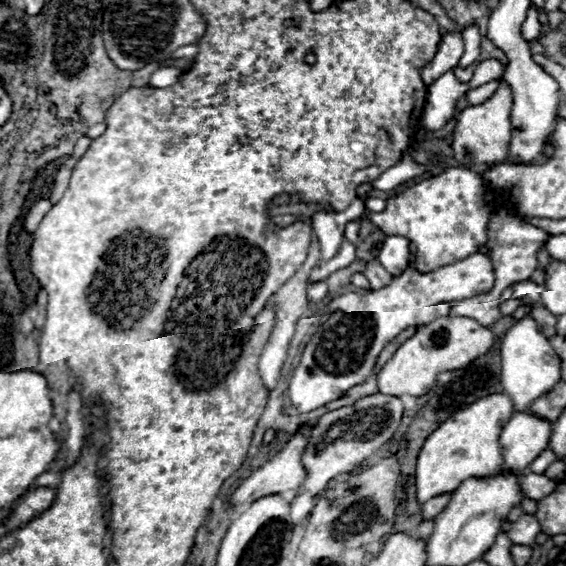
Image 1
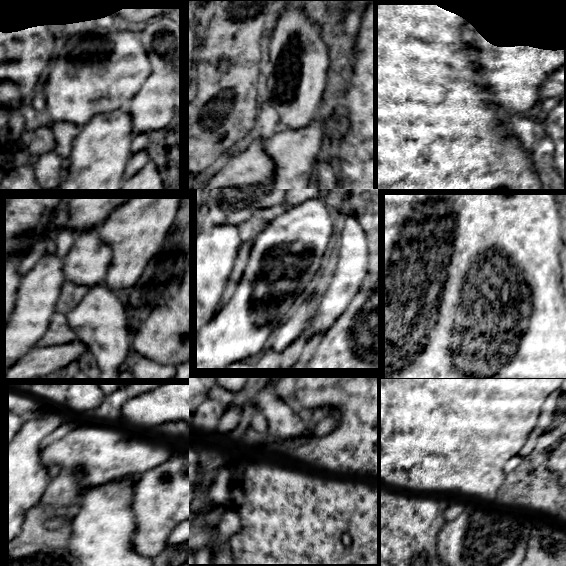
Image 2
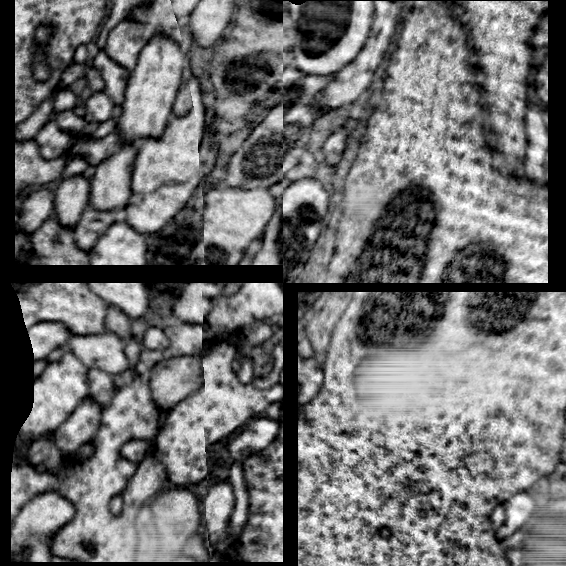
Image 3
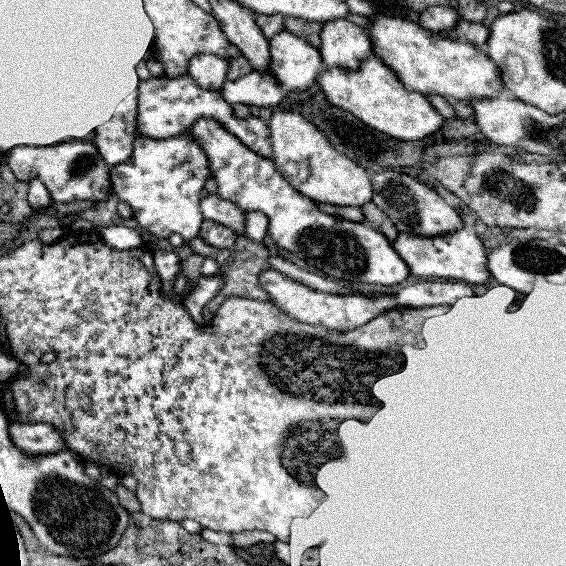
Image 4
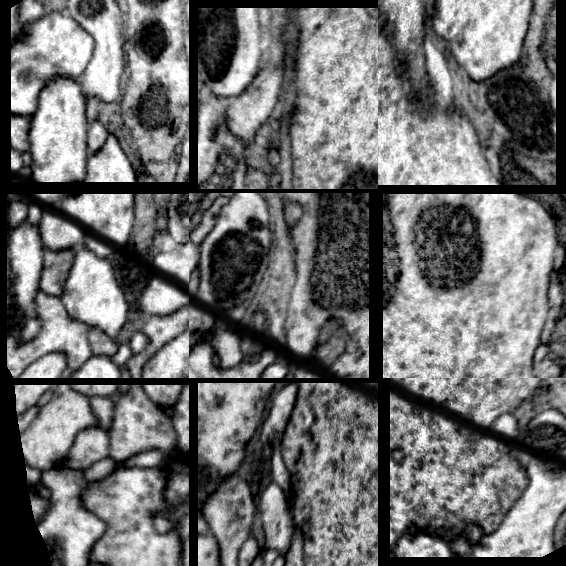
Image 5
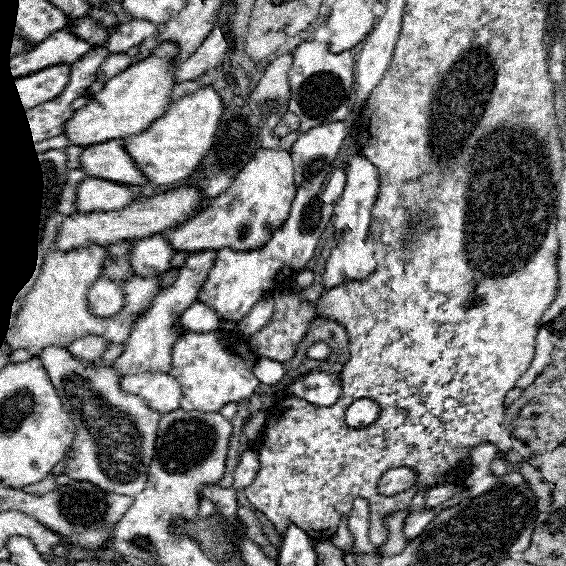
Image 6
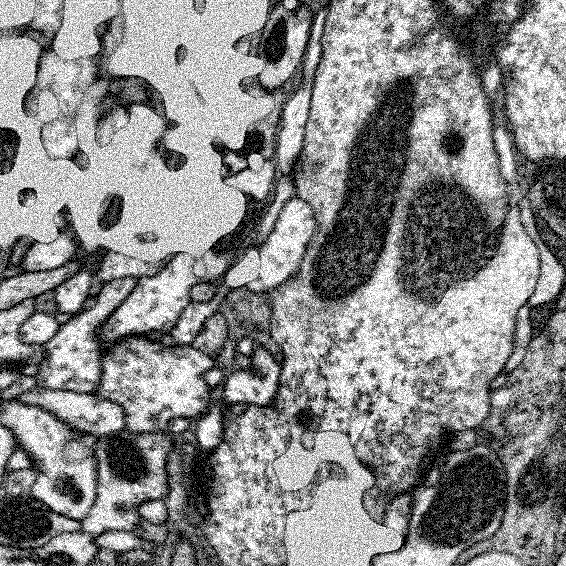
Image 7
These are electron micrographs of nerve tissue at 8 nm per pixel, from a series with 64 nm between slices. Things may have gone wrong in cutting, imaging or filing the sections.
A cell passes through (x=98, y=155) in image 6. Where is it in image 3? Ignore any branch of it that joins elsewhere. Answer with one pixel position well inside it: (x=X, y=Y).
(x=111, y=187)

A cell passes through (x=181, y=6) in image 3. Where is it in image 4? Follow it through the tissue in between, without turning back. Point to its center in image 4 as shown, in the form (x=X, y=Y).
(x=542, y=63)

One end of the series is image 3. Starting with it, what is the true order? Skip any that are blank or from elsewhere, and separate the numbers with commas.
3, 5, 1, 2, 4, 7, 6

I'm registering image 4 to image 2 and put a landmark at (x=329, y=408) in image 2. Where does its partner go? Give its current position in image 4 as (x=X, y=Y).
(x=217, y=330)

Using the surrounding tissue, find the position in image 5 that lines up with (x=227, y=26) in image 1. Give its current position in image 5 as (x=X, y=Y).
(x=482, y=469)

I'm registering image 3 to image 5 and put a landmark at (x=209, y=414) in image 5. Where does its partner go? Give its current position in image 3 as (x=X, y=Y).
(x=194, y=428)

